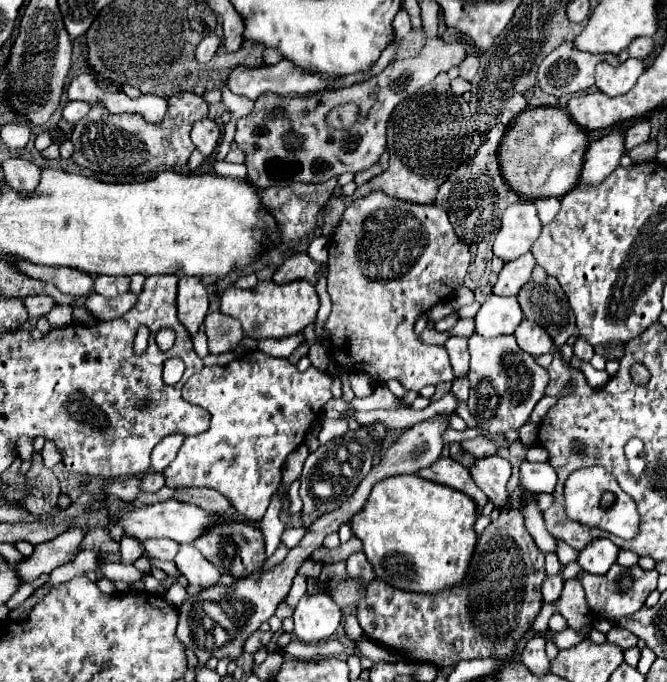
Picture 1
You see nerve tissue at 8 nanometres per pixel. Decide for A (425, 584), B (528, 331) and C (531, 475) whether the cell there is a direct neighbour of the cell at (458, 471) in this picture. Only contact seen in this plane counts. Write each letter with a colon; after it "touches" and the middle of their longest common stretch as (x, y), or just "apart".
A: touches (451, 488)
B: apart
C: apart

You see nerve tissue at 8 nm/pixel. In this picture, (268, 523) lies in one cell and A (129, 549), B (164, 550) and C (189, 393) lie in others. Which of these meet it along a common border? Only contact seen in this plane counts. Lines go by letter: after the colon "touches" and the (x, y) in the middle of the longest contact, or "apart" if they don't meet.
A: apart
B: apart
C: touches (266, 509)

